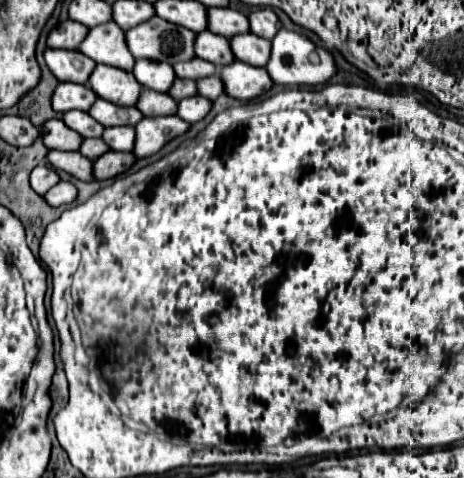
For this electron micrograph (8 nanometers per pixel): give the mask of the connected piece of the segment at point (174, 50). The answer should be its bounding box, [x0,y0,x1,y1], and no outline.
[126,16,196,62]

